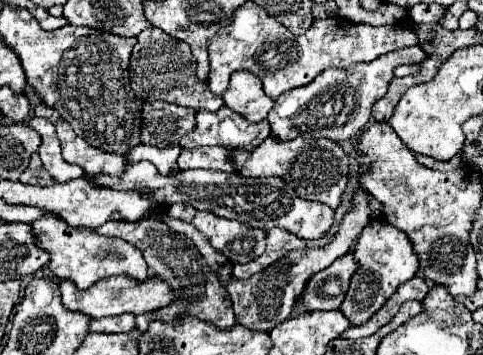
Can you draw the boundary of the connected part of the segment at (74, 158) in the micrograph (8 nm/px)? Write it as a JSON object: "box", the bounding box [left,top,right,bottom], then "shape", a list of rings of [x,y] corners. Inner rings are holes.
{"box":[34,103,124,175],"shape":[[[40,103],[34,109],[34,113],[40,117],[46,117],[56,127],[56,135],[58,135],[58,141],[62,147],[64,161],[80,165],[88,175],[98,175],[98,173],[120,175],[124,171],[124,159],[120,155],[104,153],[104,151],[88,145],[70,127],[64,127],[62,117],[52,107],[46,107],[44,103]]]}

